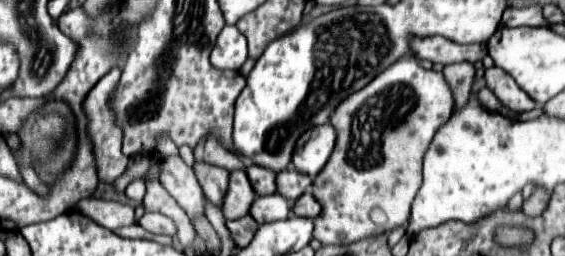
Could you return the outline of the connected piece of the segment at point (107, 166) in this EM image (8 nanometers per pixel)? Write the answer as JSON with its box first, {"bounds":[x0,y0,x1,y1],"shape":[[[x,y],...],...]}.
{"bounds":[83,68,129,182],"shape":[[[113,68],[91,88],[91,92],[83,100],[83,112],[87,114],[87,134],[89,134],[93,152],[95,152],[95,166],[97,166],[101,182],[115,182],[125,172],[127,162],[129,162],[129,158],[121,152],[123,132],[121,132],[121,128],[115,126],[115,122],[113,122],[115,116],[109,108],[109,98],[111,98],[111,92],[115,90],[117,82],[119,82],[119,76],[121,76],[121,68]]]}

